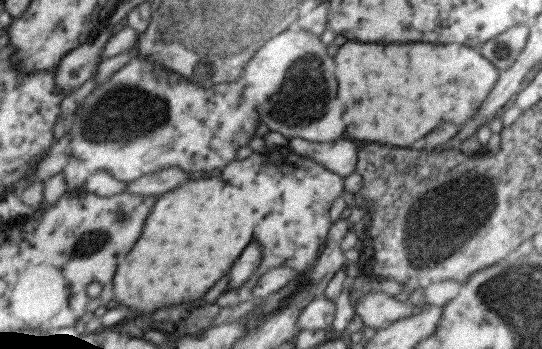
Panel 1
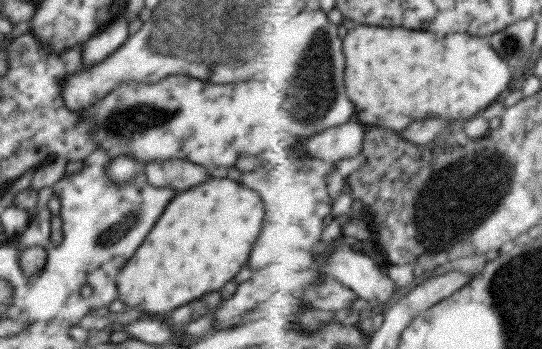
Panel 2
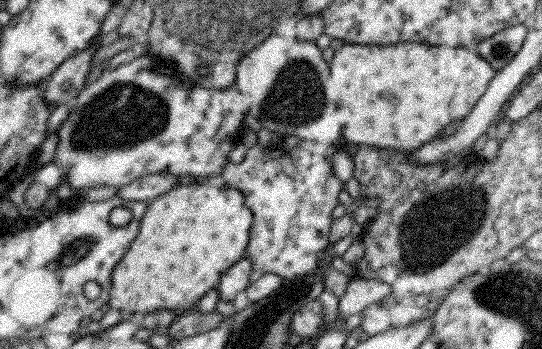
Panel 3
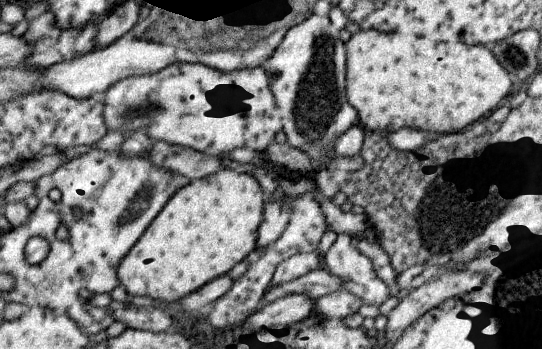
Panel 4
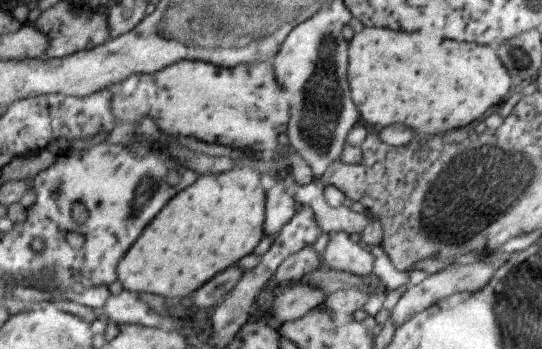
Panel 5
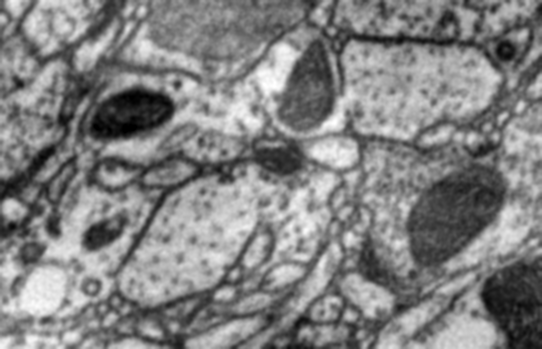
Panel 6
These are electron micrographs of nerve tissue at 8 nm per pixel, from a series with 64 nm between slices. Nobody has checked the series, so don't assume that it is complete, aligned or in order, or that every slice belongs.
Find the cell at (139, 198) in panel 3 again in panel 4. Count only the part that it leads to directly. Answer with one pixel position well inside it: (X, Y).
(182, 161)

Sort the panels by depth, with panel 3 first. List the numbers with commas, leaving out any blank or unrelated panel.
3, 1, 6, 2, 4, 5

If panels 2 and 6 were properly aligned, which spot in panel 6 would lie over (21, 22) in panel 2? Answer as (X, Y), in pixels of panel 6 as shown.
(22, 14)

